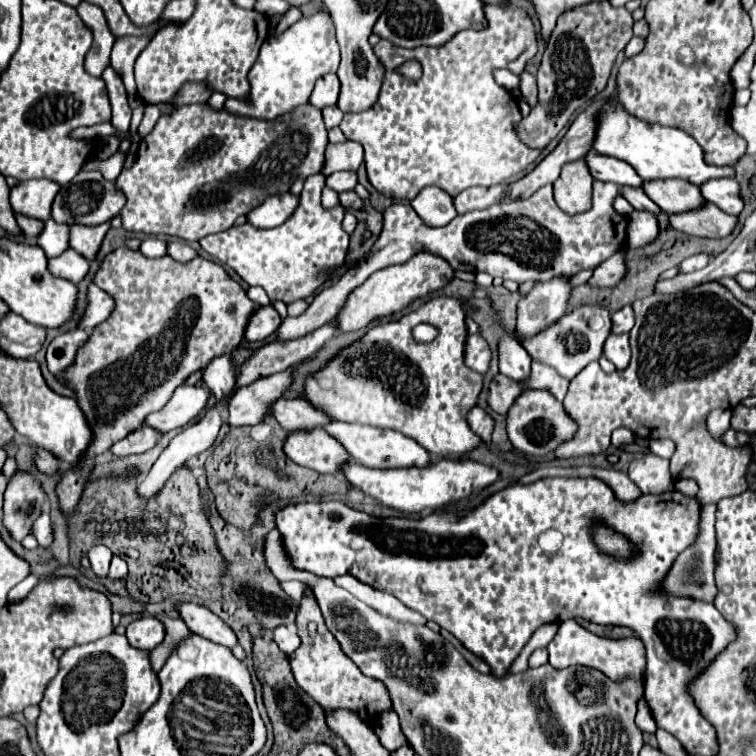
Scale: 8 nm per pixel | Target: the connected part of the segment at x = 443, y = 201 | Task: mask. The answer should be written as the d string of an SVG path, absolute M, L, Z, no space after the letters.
M437 186L423 188L417 198L411 200L411 206L427 226L445 226L453 216L457 216L453 198Z

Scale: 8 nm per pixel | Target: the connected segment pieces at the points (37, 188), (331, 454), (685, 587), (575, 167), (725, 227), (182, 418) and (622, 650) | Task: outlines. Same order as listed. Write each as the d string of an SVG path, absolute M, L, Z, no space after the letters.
M39 178L19 182L15 188L11 188L11 206L15 214L23 214L45 222L51 218L51 204L57 192L59 184L55 184L53 180Z
M321 428L289 434L283 450L295 464L321 474L341 472L341 468L351 460L349 452Z
M715 504L703 506L703 532L699 532L699 544L695 548L687 548L679 560L675 560L667 582L663 586L669 588L669 592L675 592L679 596L697 596L703 600L713 602L715 598L715 578L713 578L713 554L715 554Z
M585 158L563 166L561 176L555 180L555 202L567 214L579 214L591 208L593 176Z
M709 202L701 210L695 210L695 212L671 214L669 222L675 230L681 230L697 238L727 238L737 226L735 216L725 214L723 210L715 208Z
M181 384L179 388L175 388L171 400L161 410L147 416L145 424L151 424L153 428L159 428L161 432L181 428L193 422L201 414L201 410L205 410L209 396L211 392L203 384L201 386Z
M565 620L559 624L559 630L555 638L547 646L549 650L549 664L555 668L567 668L567 666L591 666L603 672L613 682L621 682L627 676L633 676L635 680L643 680L645 674L645 648L643 642L635 636L623 638L623 640L609 640L599 638L579 626L575 620Z

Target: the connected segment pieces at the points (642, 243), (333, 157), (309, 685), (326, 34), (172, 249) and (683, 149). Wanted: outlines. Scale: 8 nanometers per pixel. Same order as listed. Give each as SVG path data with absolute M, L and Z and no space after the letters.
M631 212L629 226L627 226L627 248L645 248L653 244L659 236L659 226L649 212Z
M339 144L337 150L325 150L325 168L323 174L329 176L339 170L355 172L363 162L363 146L361 144Z
M303 598L301 606L297 610L297 628L301 636L301 646L289 656L293 676L299 682L299 686L325 710L325 712L335 712L335 710L351 710L363 722L377 722L383 712L393 710L393 702L389 698L387 686L377 680L365 676L353 660L341 650L341 644L335 642L335 636L327 630L323 622L323 614L315 602L315 598Z
M317 10L309 18L301 18L289 26L281 36L265 40L259 58L249 70L251 100L225 100L225 110L235 116L249 116L259 120L275 120L285 112L293 112L297 106L307 104L317 78L335 74L339 68L339 46L335 40L335 28L327 10Z
M169 242L167 244L167 254L177 262L191 262L195 256L199 256L191 246L179 244L179 242Z
M609 104L599 114L599 128L593 142L593 150L605 156L613 156L619 160L625 160L639 172L643 180L669 180L669 178L681 178L695 186L701 186L713 178L733 178L735 168L733 166L713 166L707 164L703 148L691 138L687 132L671 126L659 126L649 124L639 118L629 116L621 104Z

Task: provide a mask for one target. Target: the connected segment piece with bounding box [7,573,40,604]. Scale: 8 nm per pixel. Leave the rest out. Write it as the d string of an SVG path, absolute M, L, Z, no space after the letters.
M29 574L22 582L13 587L7 596L9 604L20 602L39 582L36 574Z

